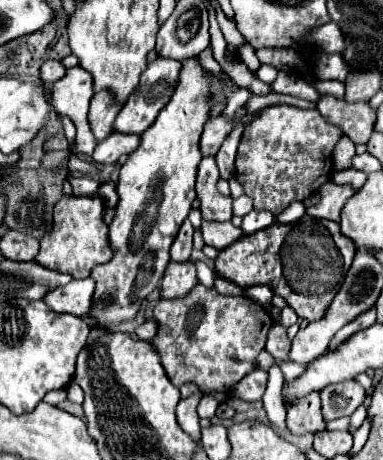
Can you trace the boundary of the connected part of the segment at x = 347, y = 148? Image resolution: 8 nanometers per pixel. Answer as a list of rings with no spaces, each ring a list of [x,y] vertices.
[[[343,136],[343,138],[341,138],[341,140],[339,140],[339,142],[336,144],[332,153],[334,169],[341,171],[351,168],[351,161],[355,155],[355,144],[348,136]]]

